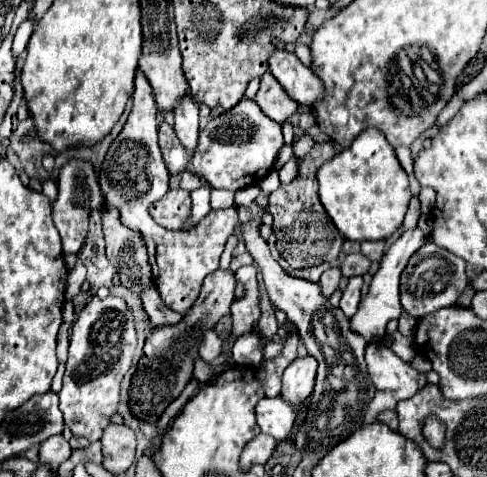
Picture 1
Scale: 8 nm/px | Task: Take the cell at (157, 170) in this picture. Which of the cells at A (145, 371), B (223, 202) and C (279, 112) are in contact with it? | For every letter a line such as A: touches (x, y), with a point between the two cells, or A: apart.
A: touches (199, 291)
B: touches (224, 208)
C: apart

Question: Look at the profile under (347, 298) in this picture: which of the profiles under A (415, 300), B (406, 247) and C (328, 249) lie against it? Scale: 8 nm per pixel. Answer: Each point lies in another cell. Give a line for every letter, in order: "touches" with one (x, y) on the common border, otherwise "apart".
A: apart
B: touches (356, 309)
C: apart

